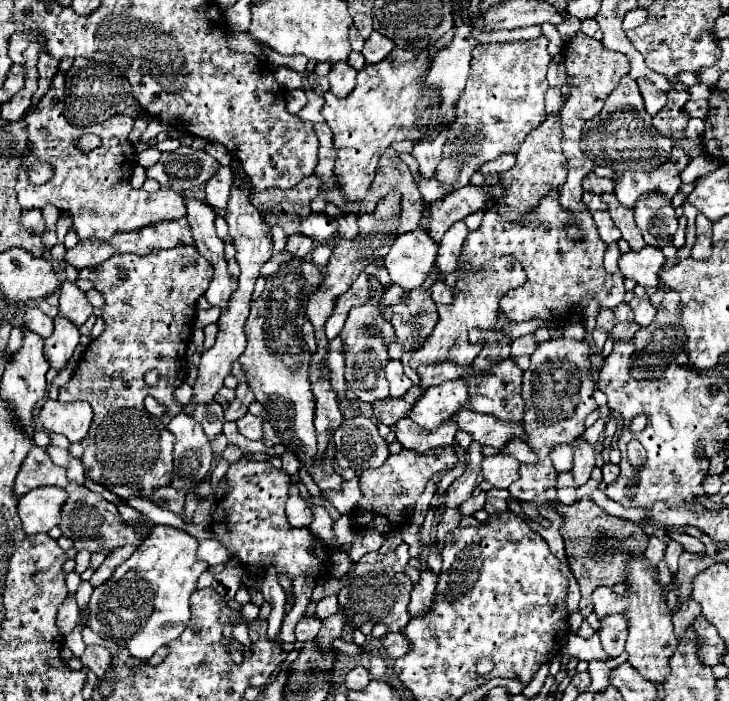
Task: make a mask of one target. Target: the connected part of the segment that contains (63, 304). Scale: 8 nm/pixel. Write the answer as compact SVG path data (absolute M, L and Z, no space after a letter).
M63 282L61 284L61 296L59 296L59 316L71 320L75 326L81 326L87 322L87 318L93 314L93 306L87 302L85 294L73 284Z

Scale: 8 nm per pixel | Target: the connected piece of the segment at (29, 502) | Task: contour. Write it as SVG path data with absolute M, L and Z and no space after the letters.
M41 486L23 494L17 502L17 512L25 534L41 534L57 526L61 522L61 504L65 498L67 492L57 486Z

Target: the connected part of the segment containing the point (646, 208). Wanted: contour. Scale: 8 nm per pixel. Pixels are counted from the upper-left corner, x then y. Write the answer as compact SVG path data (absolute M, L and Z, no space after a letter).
M661 194L647 196L637 202L635 222L645 238L645 244L655 248L669 244L677 230L677 218L671 200Z

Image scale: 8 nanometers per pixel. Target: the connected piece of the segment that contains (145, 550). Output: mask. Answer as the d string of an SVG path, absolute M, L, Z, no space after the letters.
M155 526L151 534L145 536L139 550L135 550L121 566L115 568L113 576L93 590L89 602L89 628L93 632L111 634L113 640L125 642L125 648L133 658L149 660L159 646L169 644L177 638L185 626L185 620L191 618L189 612L189 596L195 592L195 582L203 570L207 570L207 562L197 560L197 538L173 526Z

